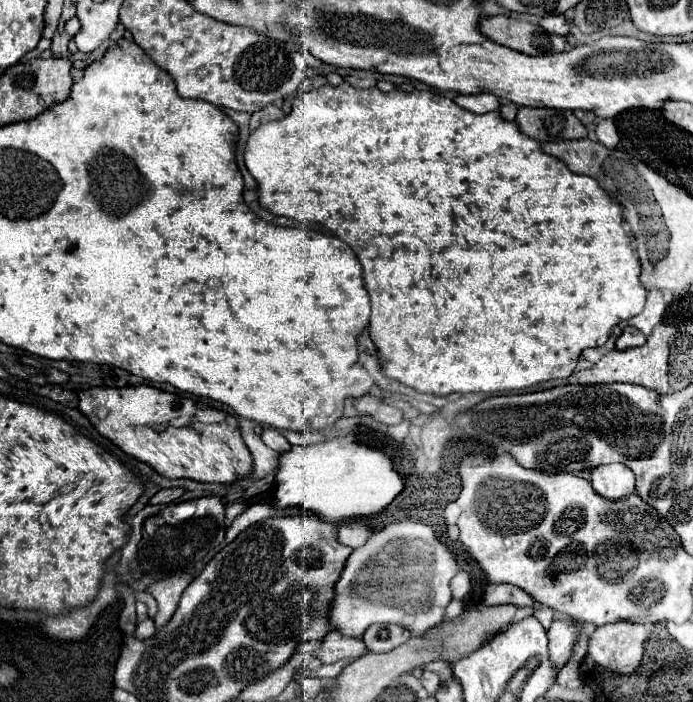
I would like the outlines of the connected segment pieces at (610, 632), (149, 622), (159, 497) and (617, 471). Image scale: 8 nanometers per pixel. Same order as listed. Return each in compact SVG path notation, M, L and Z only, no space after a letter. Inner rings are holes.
M627 621L597 627L589 641L589 657L617 675L635 673L641 663L649 629Z
M147 618L146 620L137 624L134 637L137 639L147 639L155 634L155 624L153 619Z
M163 489L163 491L159 491L155 497L151 497L151 505L169 505L169 503L173 503L173 501L177 501L177 499L181 499L181 495L185 493L187 489Z
M619 463L595 467L591 473L591 483L599 495L611 501L623 499L635 491L635 475Z

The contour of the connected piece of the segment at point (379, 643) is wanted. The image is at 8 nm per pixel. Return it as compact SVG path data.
M371 625L363 633L363 643L373 653L387 653L405 643L411 633L399 625Z

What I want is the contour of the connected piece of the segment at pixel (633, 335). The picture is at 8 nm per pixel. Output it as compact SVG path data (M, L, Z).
M625 327L625 331L621 333L621 337L617 339L617 349L619 351L625 351L625 349L631 349L631 347L639 347L645 343L645 335L635 329L635 327Z

